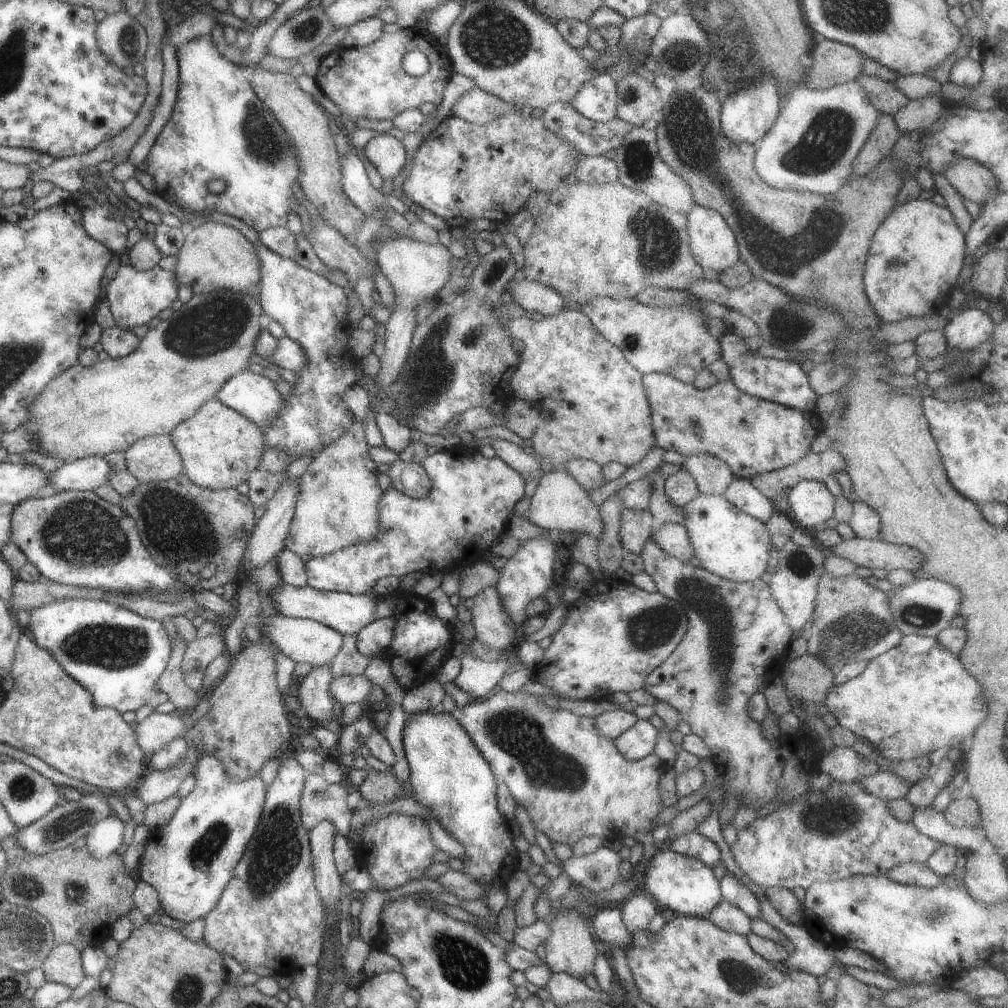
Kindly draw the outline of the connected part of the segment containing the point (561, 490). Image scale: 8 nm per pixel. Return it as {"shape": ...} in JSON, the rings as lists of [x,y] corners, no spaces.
{"shape":[[[561,468],[542,474],[530,497],[530,504],[524,516],[532,525],[549,532],[578,532],[598,539],[602,529],[598,506],[589,499],[588,492],[576,478]]]}

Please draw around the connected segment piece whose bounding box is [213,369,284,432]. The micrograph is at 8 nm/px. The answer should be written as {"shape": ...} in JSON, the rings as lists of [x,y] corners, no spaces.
{"shape":[[[241,369],[232,374],[213,396],[222,405],[249,419],[261,432],[284,409],[284,400],[274,382],[263,375]]]}

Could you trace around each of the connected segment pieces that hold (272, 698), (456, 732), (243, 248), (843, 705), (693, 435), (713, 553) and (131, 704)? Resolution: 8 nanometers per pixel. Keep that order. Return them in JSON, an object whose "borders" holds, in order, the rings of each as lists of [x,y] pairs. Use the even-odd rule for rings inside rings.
{"borders":[[[[261,633],[261,642],[245,641],[241,650],[231,657],[231,662],[221,680],[211,688],[209,702],[211,707],[198,720],[198,723],[187,731],[182,737],[187,745],[193,742],[198,754],[216,758],[221,764],[231,781],[250,779],[258,774],[264,762],[279,756],[287,744],[294,738],[289,731],[290,724],[285,719],[283,706],[284,695],[277,689],[275,682],[274,644]]],[[[439,710],[412,714],[403,730],[411,798],[431,810],[441,828],[463,846],[465,858],[461,859],[461,872],[482,886],[485,902],[485,886],[493,884],[505,890],[505,878],[517,869],[510,822],[497,812],[495,788],[498,781],[469,735],[450,713]]],[[[211,222],[189,228],[175,258],[177,261],[172,270],[174,279],[177,285],[189,286],[193,295],[229,290],[251,298],[258,296],[260,264],[257,253],[252,243],[235,228]]],[[[903,635],[893,648],[867,662],[857,676],[829,687],[824,703],[837,725],[877,746],[883,757],[900,761],[924,757],[938,748],[957,748],[987,714],[981,698],[982,688],[963,668],[958,655],[943,648],[935,637]]],[[[645,373],[641,384],[649,403],[655,447],[673,450],[682,457],[698,454],[714,456],[722,460],[737,478],[750,480],[761,473],[793,464],[810,451],[811,440],[822,432],[816,412],[808,413],[752,397],[742,393],[732,380],[717,381],[713,386],[699,390],[665,373]]],[[[698,492],[681,508],[685,515],[681,525],[687,531],[693,554],[701,568],[736,583],[759,579],[765,572],[772,544],[764,523],[741,512],[722,495]]],[[[63,599],[29,611],[29,624],[34,641],[61,665],[67,676],[92,694],[94,704],[114,708],[119,714],[134,712],[140,706],[156,707],[168,700],[167,695],[155,688],[170,655],[170,639],[161,622],[139,616],[132,610],[107,601]]]]}

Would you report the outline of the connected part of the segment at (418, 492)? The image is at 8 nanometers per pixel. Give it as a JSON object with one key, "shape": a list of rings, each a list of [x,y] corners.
{"shape":[[[397,459],[389,465],[387,474],[390,486],[411,498],[421,498],[429,490],[430,480],[420,463]]]}

